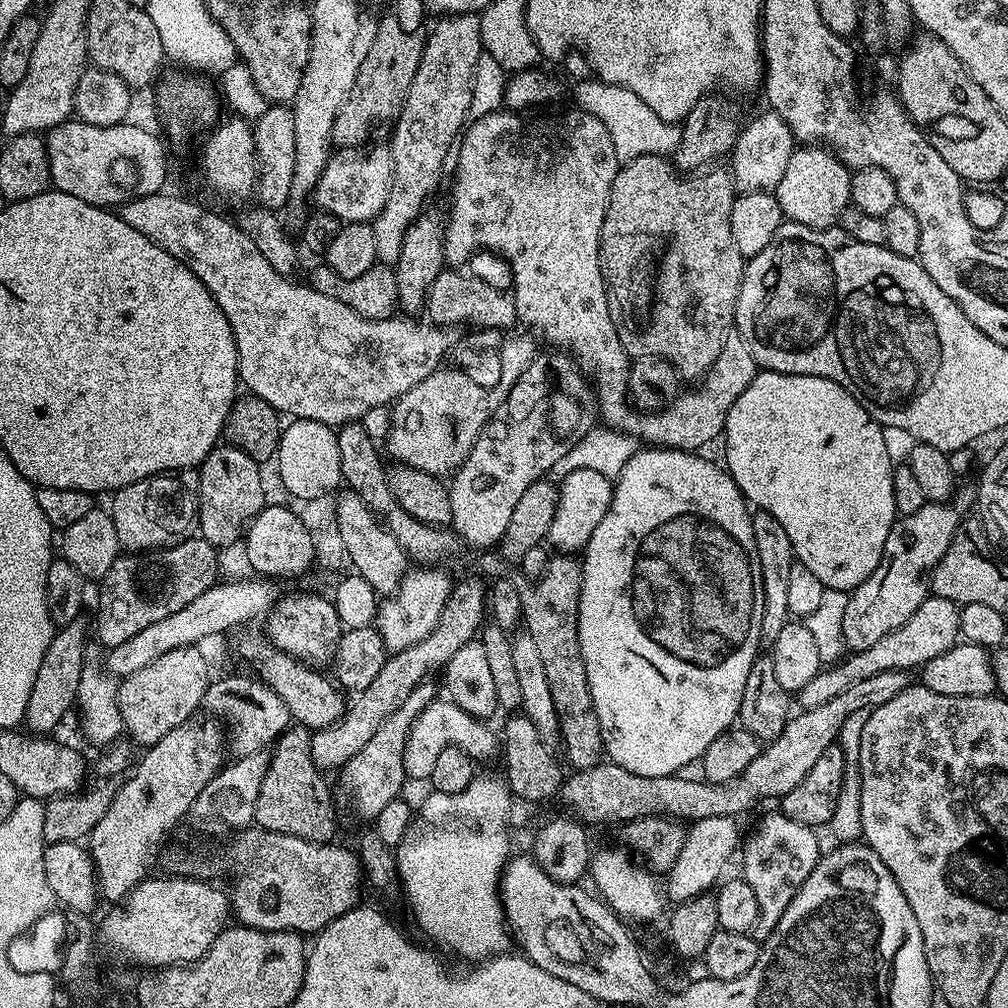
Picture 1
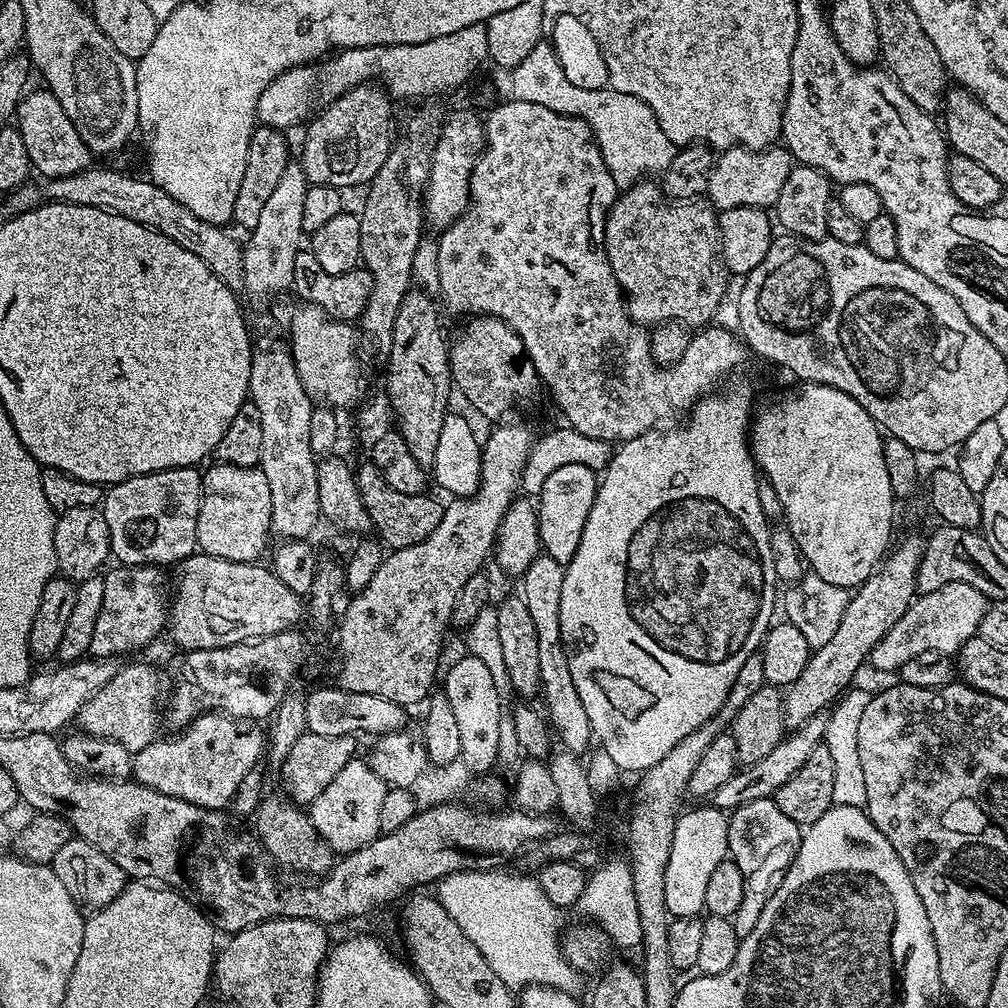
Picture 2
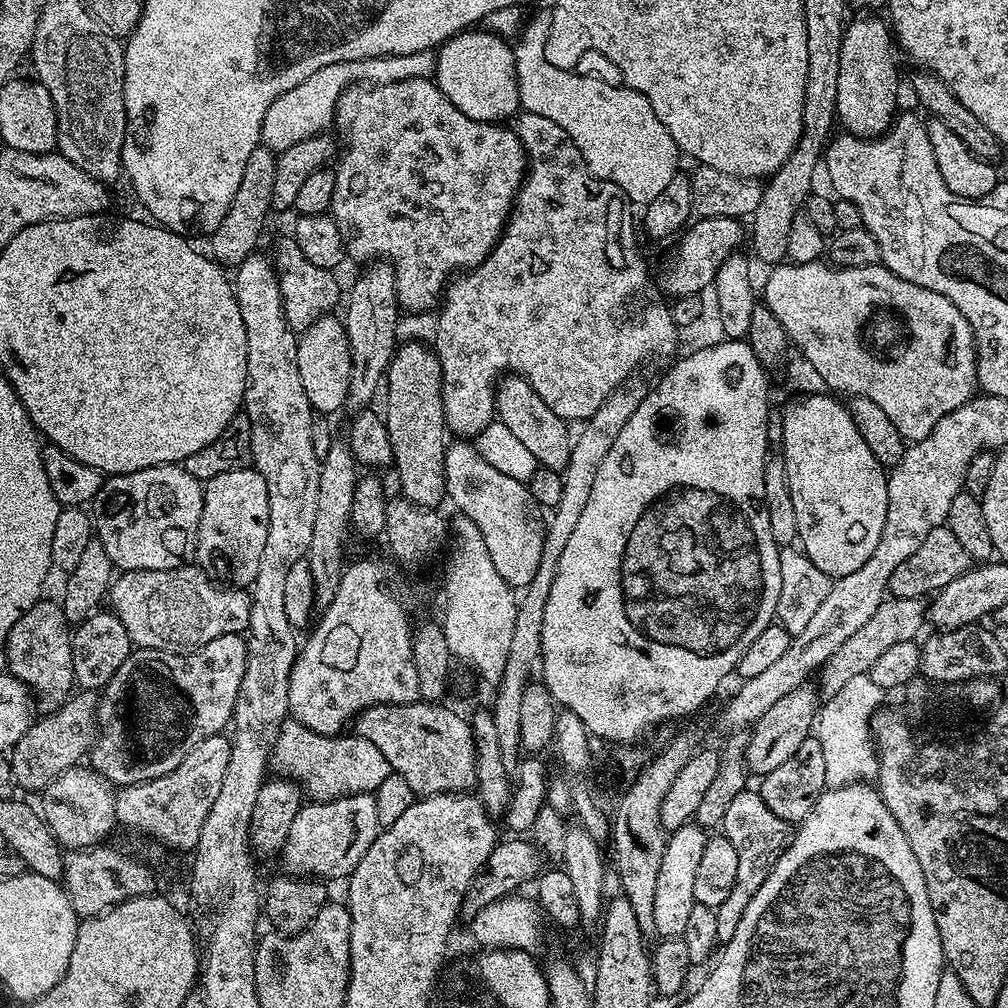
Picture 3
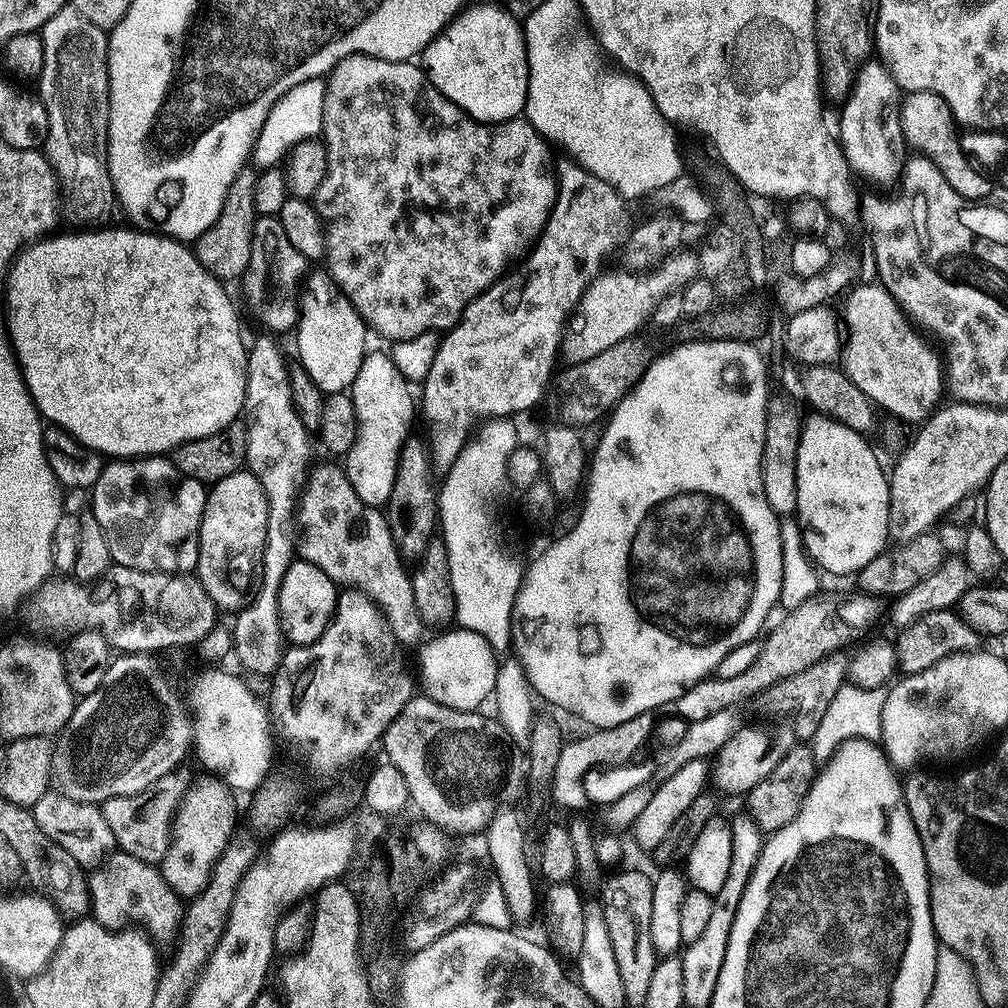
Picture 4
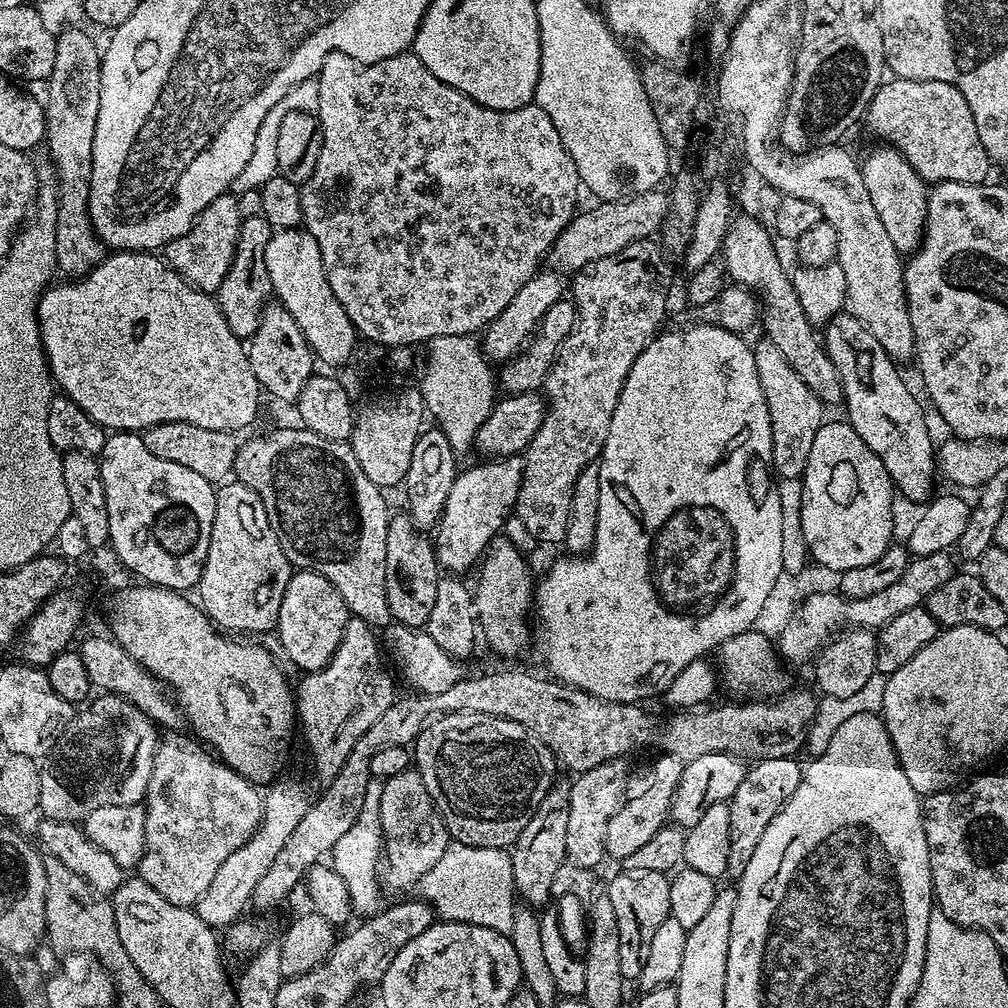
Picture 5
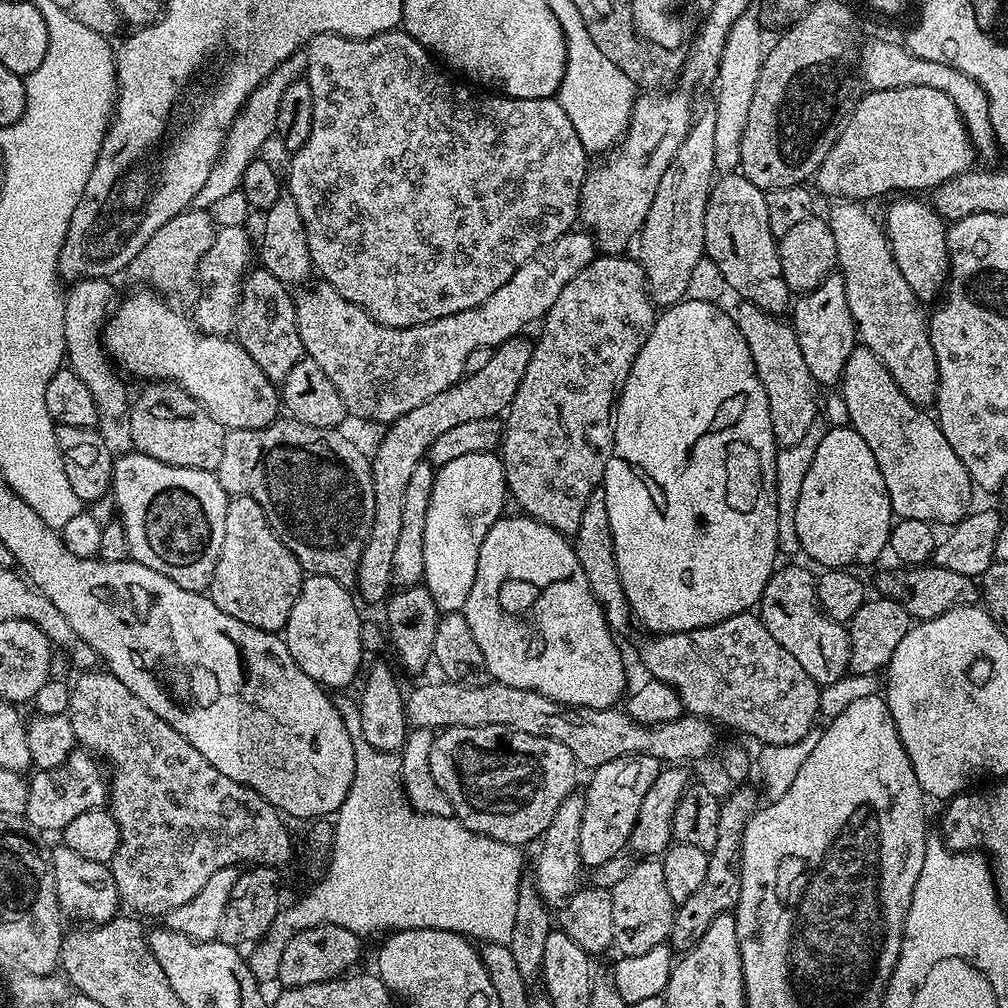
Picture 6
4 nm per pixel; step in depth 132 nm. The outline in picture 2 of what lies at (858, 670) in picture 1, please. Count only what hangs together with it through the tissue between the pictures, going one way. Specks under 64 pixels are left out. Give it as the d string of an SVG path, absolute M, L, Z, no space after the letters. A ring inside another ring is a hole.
M946 582L946 586L938 590L917 595L912 605L906 610L906 614L898 618L898 622L894 622L894 626L890 626L888 633L876 643L870 657L870 664L873 664L880 672L896 674L899 673L900 666L905 660L914 658L918 654L938 652L941 656L951 657L960 651L961 646L969 638L979 633L982 614L986 614L989 606L990 601L982 594L982 590L974 590L974 586L966 582Z

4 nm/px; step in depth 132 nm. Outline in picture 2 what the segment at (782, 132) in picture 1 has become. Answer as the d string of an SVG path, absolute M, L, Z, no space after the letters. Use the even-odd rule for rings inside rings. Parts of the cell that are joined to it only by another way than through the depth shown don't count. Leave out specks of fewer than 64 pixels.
M783 146L749 150L746 148L730 148L724 156L713 163L708 178L707 203L721 213L738 206L751 208L775 209L778 194L782 194L782 186L786 186L786 178L790 178L794 161L792 153Z

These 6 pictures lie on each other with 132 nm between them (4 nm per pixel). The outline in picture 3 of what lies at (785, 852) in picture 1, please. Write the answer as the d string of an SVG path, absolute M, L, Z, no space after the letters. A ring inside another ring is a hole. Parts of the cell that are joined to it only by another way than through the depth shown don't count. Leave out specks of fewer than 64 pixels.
M745 790L738 794L734 802L727 807L722 823L722 835L728 839L730 846L734 846L738 854L738 878L734 878L734 887L730 889L726 902L722 902L722 906L715 909L718 918L718 938L720 942L726 942L734 938L734 930L738 930L738 922L750 898L758 894L758 886L766 882L774 862L787 848L790 839L790 824L789 821L778 818L778 814L774 814L770 806L766 806L759 791Z

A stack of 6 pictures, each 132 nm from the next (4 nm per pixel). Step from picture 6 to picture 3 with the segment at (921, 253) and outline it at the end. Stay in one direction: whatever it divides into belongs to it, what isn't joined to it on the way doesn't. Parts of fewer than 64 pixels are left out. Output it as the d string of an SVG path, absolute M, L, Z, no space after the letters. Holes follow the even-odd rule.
M864 14L861 20L856 20L844 29L842 46L840 47L840 65L838 66L838 102L836 114L839 123L844 123L843 131L861 138L875 138L883 136L894 123L897 115L896 91L900 84L896 81L896 60L892 57L892 44L894 48L894 36L889 25L879 20L879 15Z

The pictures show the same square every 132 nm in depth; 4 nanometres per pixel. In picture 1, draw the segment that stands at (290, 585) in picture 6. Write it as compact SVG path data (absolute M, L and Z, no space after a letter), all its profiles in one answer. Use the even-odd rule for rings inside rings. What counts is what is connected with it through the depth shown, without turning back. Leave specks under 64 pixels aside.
M217 446L199 465L200 519L198 532L203 539L217 546L232 544L243 537L248 523L264 507L264 484L260 481L261 465L242 450L231 446Z

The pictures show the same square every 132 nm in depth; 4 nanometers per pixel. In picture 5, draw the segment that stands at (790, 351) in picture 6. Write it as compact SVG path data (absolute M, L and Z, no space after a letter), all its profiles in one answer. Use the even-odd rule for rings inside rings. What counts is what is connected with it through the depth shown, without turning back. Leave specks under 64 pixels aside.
M767 338L761 339L761 344L759 345L757 343L755 347L753 347L752 353L754 354L754 366L758 366L758 382L762 386L762 394L766 398L766 410L770 414L770 434L772 435L772 462L770 467L780 480L799 480L803 477L804 471L806 470L806 462L810 458L810 446L814 446L814 434L818 434L818 430L826 422L826 416L824 416L826 405L816 397L814 390L810 390L810 386L806 386L806 382L802 382L802 378L798 378L798 374L794 374L790 362L786 362L786 358L782 358L778 346L774 346Z

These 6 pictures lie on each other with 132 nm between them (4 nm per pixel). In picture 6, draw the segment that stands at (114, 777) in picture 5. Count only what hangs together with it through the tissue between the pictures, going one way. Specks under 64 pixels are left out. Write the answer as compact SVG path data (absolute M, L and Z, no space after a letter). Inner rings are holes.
M74 750L64 764L37 771L35 774L36 777L28 780L30 798L26 802L24 816L32 823L33 828L44 834L59 833L66 826L70 826L70 821L78 818L78 814L105 807L110 796L110 784L106 779L105 769L101 761L87 750Z

